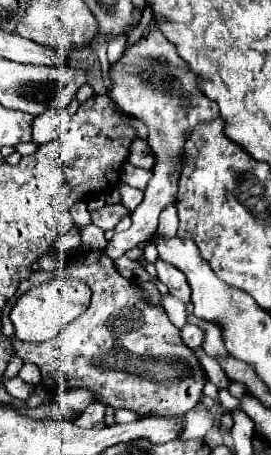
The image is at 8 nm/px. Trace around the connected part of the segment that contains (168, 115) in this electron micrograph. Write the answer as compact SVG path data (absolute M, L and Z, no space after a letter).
M156 23L146 39L140 39L136 45L124 51L122 59L110 69L110 79L112 79L112 99L126 115L144 121L144 125L150 131L148 143L158 157L158 163L152 171L154 175L144 191L144 199L136 207L136 211L132 211L130 229L116 233L106 245L104 252L112 260L116 260L128 250L137 247L139 243L148 241L148 237L152 237L152 233L158 227L160 211L168 203L176 201L184 143L192 133L194 125L218 119L218 105L200 93L198 77L178 57L174 45L160 33Z

